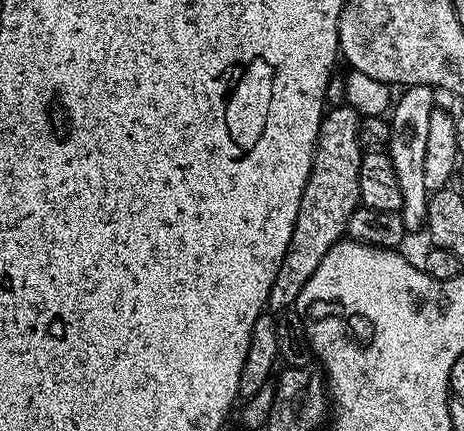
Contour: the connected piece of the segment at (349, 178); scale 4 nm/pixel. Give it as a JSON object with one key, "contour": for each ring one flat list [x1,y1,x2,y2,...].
{"contour":[[330,107,319,126,313,169,299,202,295,230,291,234,287,254,279,266,279,274,275,274,275,282,271,282,267,308,273,314,284,313,284,308,292,309,296,305,303,286,307,286,307,278,315,274,319,262,323,262,323,254,327,254,327,250,331,250,331,246,346,235,351,214,361,204,359,162,363,147,357,136,359,117,355,109,340,107]]}

